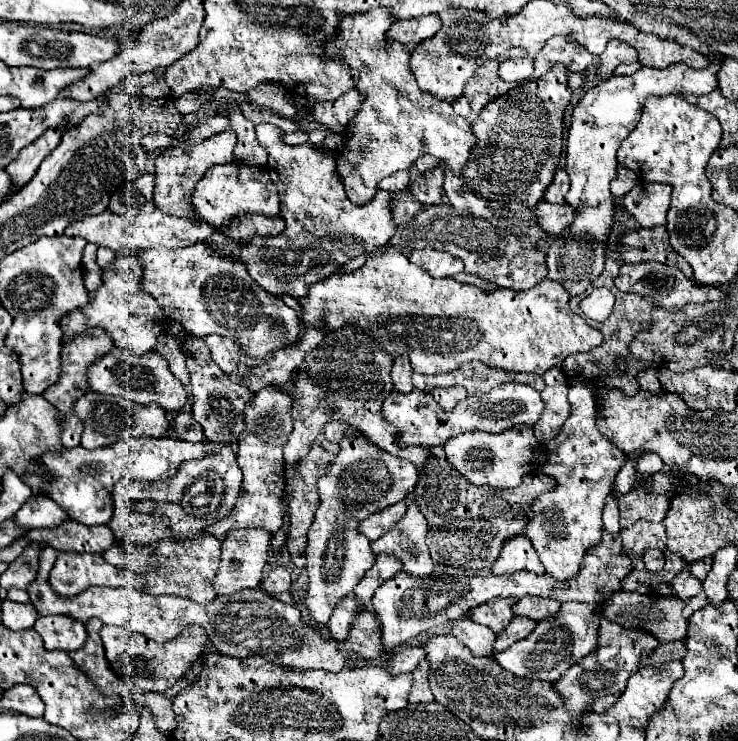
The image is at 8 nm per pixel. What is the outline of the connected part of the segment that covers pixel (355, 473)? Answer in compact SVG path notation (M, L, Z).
M358 430L352 438L340 440L340 452L334 464L330 466L328 474L318 480L320 506L308 530L306 570L310 576L310 584L304 602L310 610L310 620L314 624L326 626L336 604L348 592L352 592L358 580L374 564L376 556L370 550L370 540L358 532L360 520L368 518L376 510L404 500L416 484L418 470L410 460L378 450L378 446L366 440Z

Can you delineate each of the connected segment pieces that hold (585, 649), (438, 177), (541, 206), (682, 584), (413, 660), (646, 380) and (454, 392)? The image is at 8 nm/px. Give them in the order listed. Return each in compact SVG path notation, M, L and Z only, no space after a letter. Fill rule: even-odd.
M566 602L562 604L560 612L554 618L540 620L530 636L514 642L514 646L494 654L492 658L514 676L554 682L562 676L564 670L568 670L580 658L596 650L600 620L602 620L602 608L598 604L592 606L592 604L580 604L580 602Z
M434 168L430 172L418 174L410 184L408 184L408 192L414 194L414 198L424 206L434 206L440 202L442 198L442 180L444 180L444 170L442 168Z
M540 200L534 210L534 220L546 234L556 236L570 226L574 220L574 210L566 204L550 204Z
M682 570L682 572L674 578L672 588L674 588L674 596L678 596L680 600L690 600L692 596L696 596L696 594L702 590L702 582L696 580L694 576L690 576L688 570Z
M412 644L404 646L398 654L390 656L390 660L382 660L382 668L386 668L390 674L402 674L402 672L412 672L420 660L426 658L426 650L422 644Z
M656 368L646 370L646 372L640 372L638 374L638 384L640 384L642 390L648 390L652 394L664 394L664 390L662 390L658 378L656 378Z
M448 386L448 388L434 388L432 390L432 396L445 411L452 410L462 398L466 398L466 394L468 392L462 386Z

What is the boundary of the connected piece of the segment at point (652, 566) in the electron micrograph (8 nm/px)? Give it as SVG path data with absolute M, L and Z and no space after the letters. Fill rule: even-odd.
M649 549L643 556L643 562L648 571L657 572L664 567L664 553L659 549Z

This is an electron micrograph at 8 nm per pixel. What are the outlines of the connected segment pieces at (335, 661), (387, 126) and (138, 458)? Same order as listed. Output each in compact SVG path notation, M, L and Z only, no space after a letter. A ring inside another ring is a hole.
M50 546L42 550L38 576L34 582L30 582L30 588L26 590L38 616L62 614L82 624L86 624L90 618L98 618L104 624L114 624L130 632L140 632L156 642L172 640L186 626L200 624L206 630L212 646L216 646L216 650L222 650L228 656L250 658L258 654L270 662L292 666L294 670L322 668L338 672L342 668L356 668L366 662L374 662L384 652L382 632L374 614L362 610L350 630L350 638L346 638L344 642L336 642L332 638L322 638L318 632L314 632L314 628L306 626L300 620L298 608L286 606L262 590L242 590L230 596L216 596L214 602L210 604L196 604L180 596L152 596L148 592L138 592L130 588L126 590L126 588L98 588L98 586L92 586L74 598L60 598L50 590L48 584L48 574L56 558L58 550Z
M382 8L344 16L338 36L324 46L326 52L342 54L350 68L360 72L356 88L364 96L364 102L346 128L346 150L336 158L338 170L344 176L346 194L356 206L364 206L374 198L382 178L412 168L417 158L425 154L444 160L454 174L462 178L462 168L476 144L472 126L466 118L454 114L450 102L434 98L418 88L410 70L410 52L402 44L386 40L386 30L392 22L390 12Z
M130 438L122 440L118 444L110 444L98 450L86 450L82 446L70 448L58 454L46 454L42 458L44 476L50 478L46 482L40 474L28 474L24 482L32 490L44 488L54 502L76 522L82 522L86 526L94 524L106 524L112 518L112 492L114 484L128 476L132 480L166 480L172 478L178 472L178 466L186 460L198 460L204 458L206 450L204 444L190 444L180 442L174 438Z

